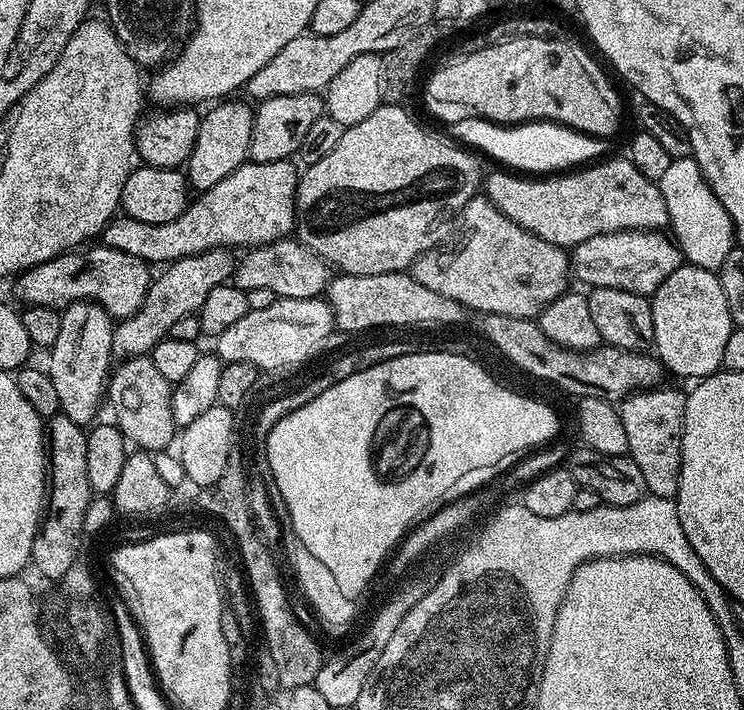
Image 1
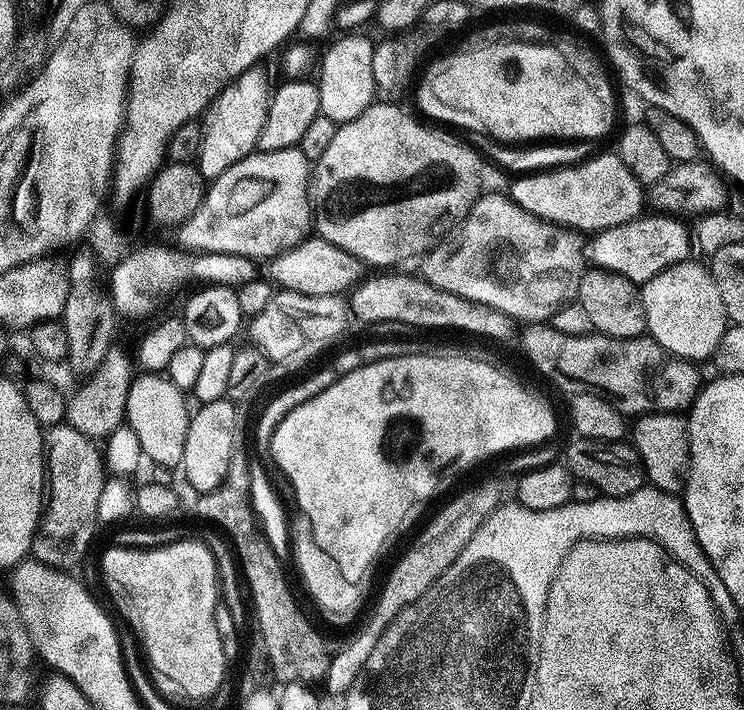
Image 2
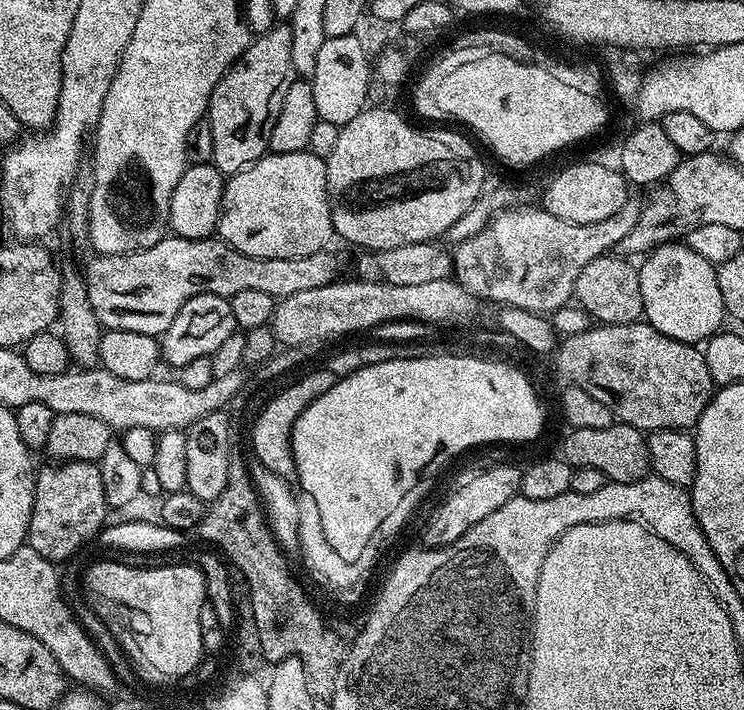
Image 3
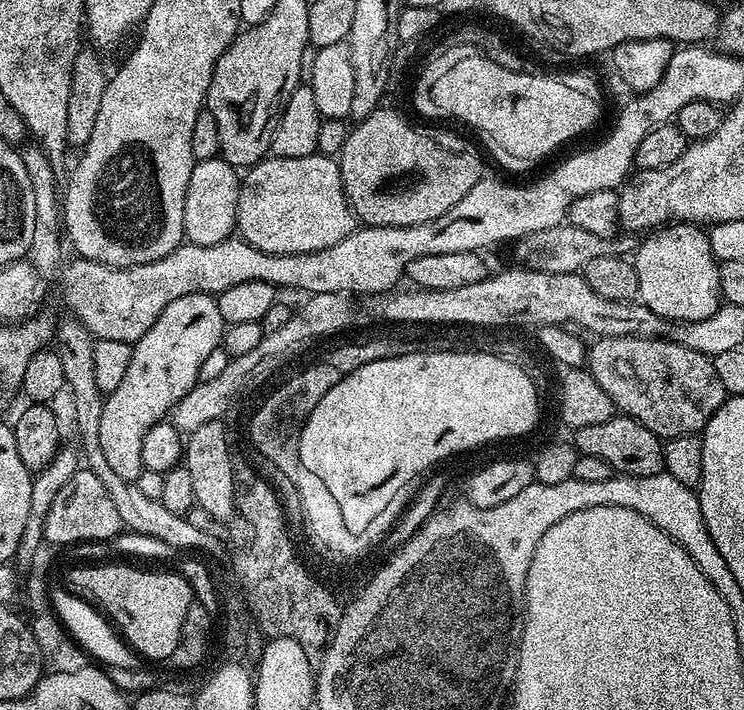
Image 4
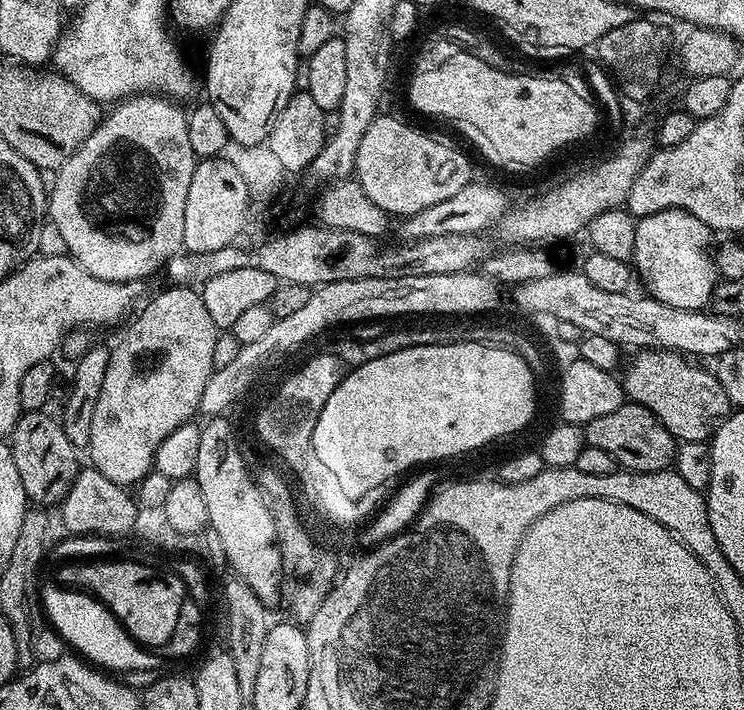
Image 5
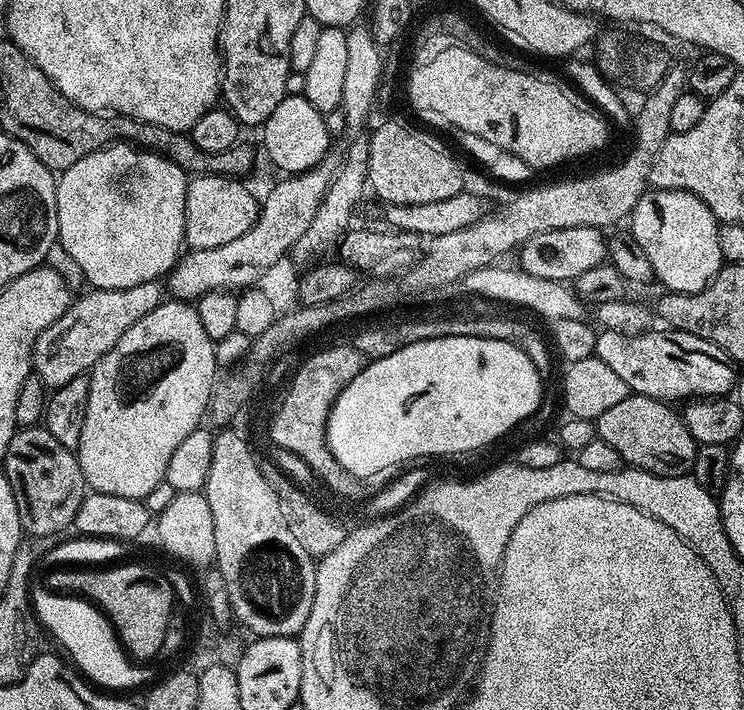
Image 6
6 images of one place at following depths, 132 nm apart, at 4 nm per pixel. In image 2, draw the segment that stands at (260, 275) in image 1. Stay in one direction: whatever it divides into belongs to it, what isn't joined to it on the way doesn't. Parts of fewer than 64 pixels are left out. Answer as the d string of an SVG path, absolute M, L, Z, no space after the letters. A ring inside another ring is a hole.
M315 234L309 235L295 248L272 257L266 268L267 279L277 289L311 296L344 296L366 279L366 265L361 260Z

